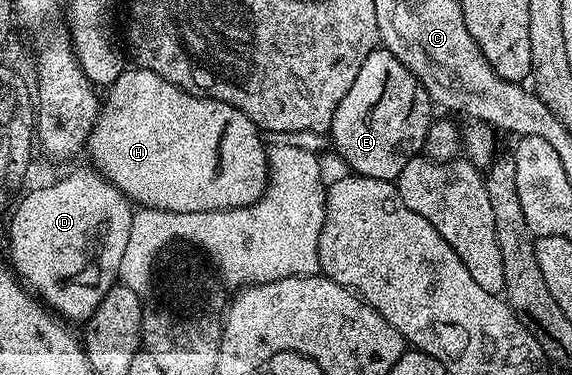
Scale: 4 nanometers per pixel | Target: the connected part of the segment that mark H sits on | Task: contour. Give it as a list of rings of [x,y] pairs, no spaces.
[[[132,66],[130,69],[125,69],[119,74],[117,81],[112,87],[106,88],[105,98],[102,100],[99,108],[99,119],[96,121],[95,128],[91,130],[91,135],[87,139],[85,151],[86,154],[91,154],[90,166],[94,170],[100,171],[122,195],[126,195],[128,199],[134,201],[139,207],[165,209],[173,213],[227,211],[231,207],[251,206],[252,203],[256,203],[263,196],[263,192],[268,188],[267,147],[265,142],[263,143],[262,137],[264,138],[260,128],[256,127],[253,121],[249,121],[249,117],[245,117],[245,113],[241,113],[241,109],[237,109],[225,101],[202,99],[199,95],[191,95],[187,91],[180,91],[177,85],[157,77],[157,73],[146,71],[144,67]]]

